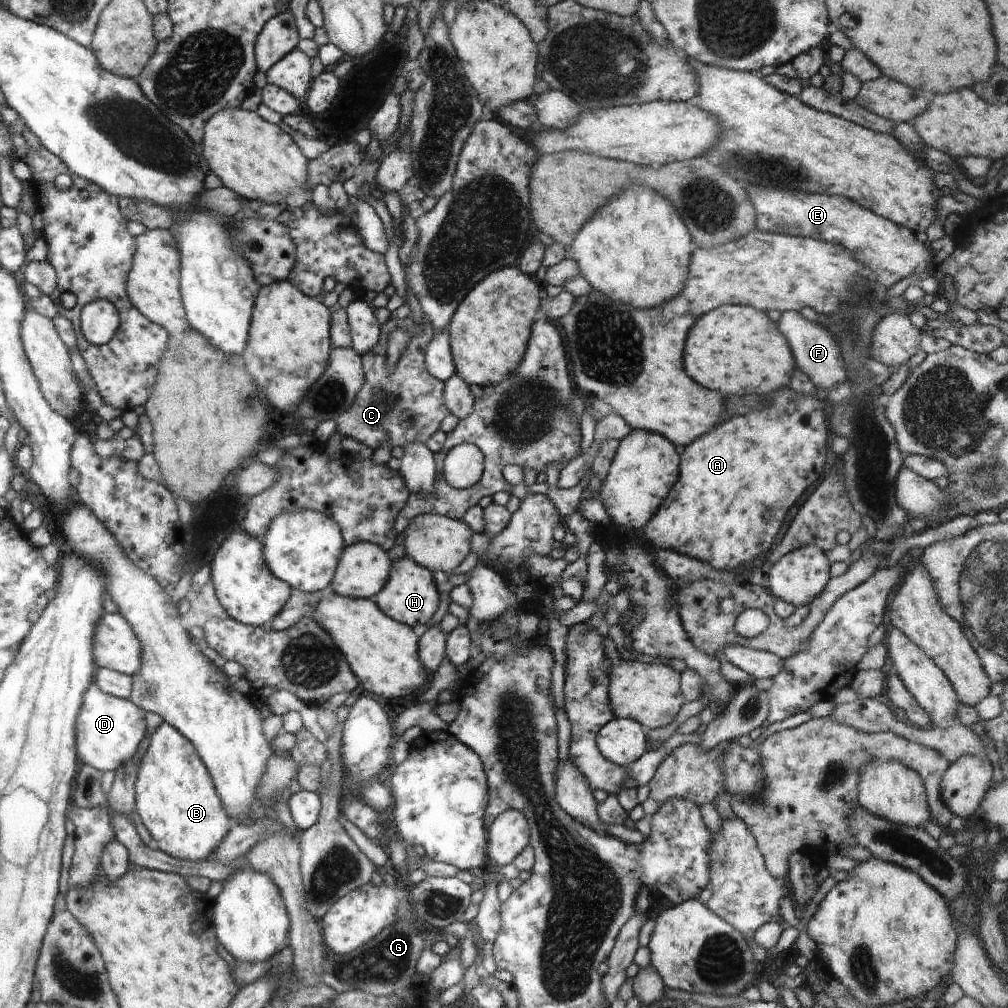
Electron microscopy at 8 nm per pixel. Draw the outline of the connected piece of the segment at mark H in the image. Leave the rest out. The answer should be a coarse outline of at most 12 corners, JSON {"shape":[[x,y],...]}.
{"shape":[[406,557],[372,600],[414,629],[440,599],[432,572]]}

